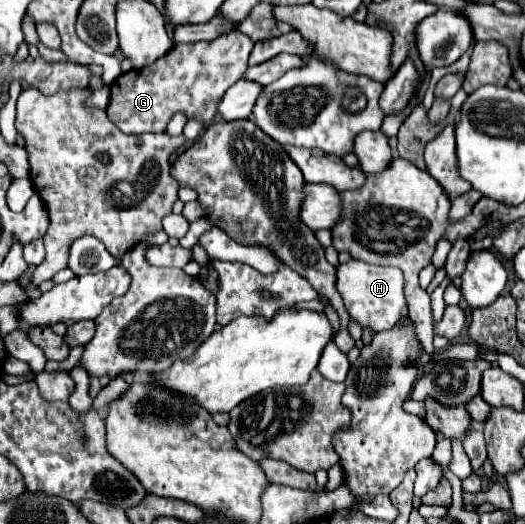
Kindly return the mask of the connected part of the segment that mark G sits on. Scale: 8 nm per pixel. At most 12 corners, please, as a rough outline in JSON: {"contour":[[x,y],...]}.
{"contour":[[236,30],[174,44],[114,80],[106,110],[124,134],[166,132],[176,112],[210,124],[246,74]]}

